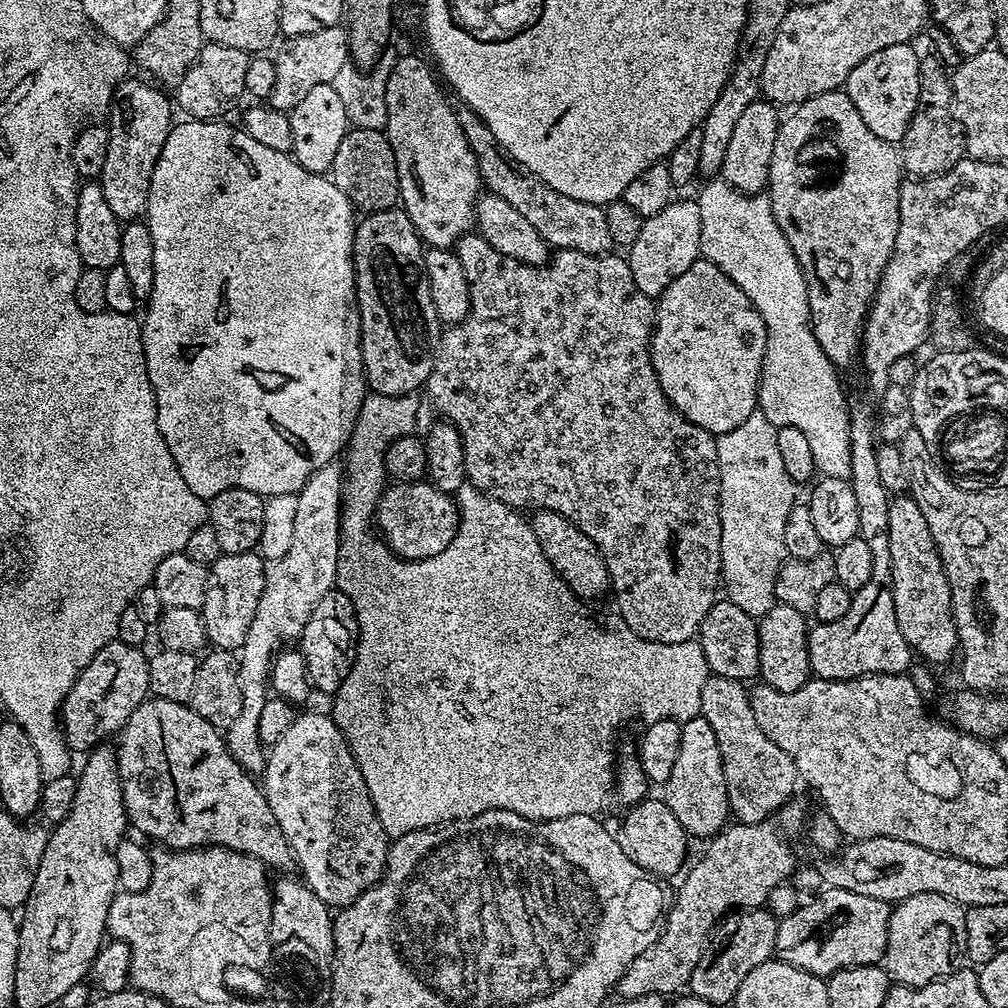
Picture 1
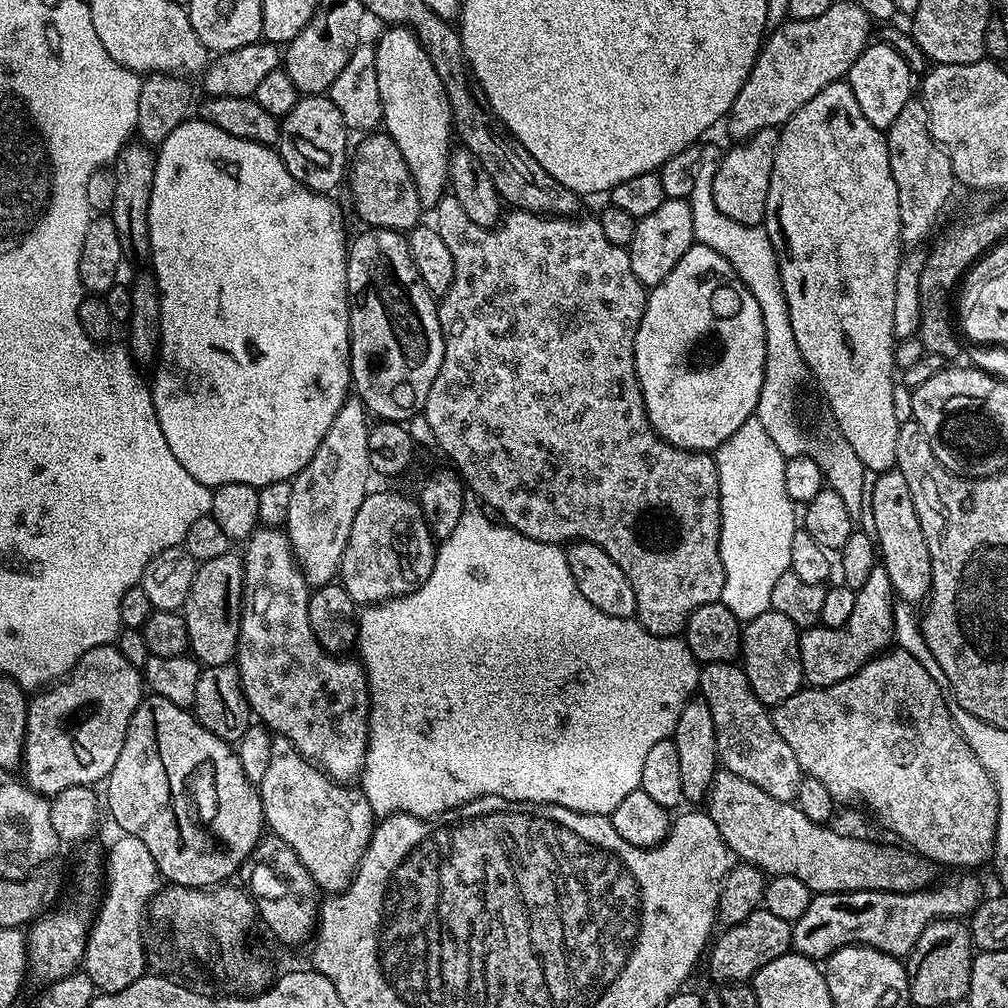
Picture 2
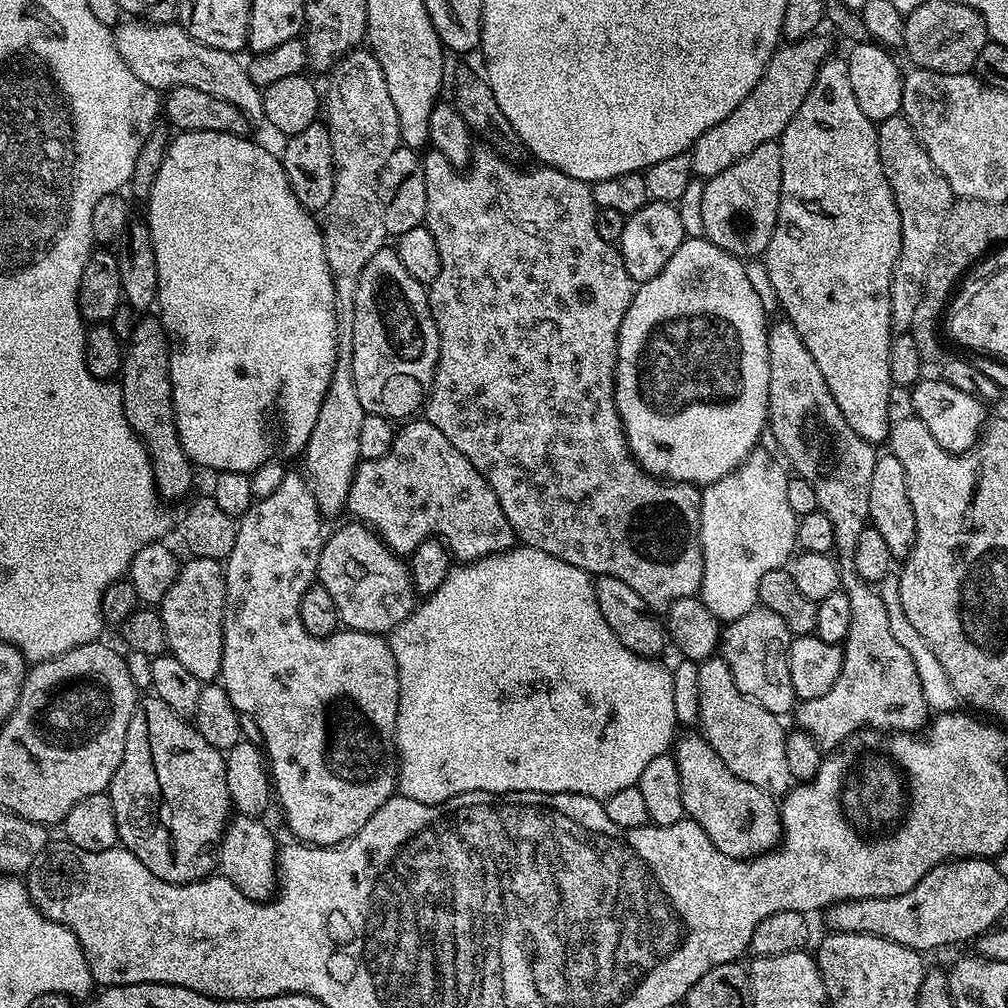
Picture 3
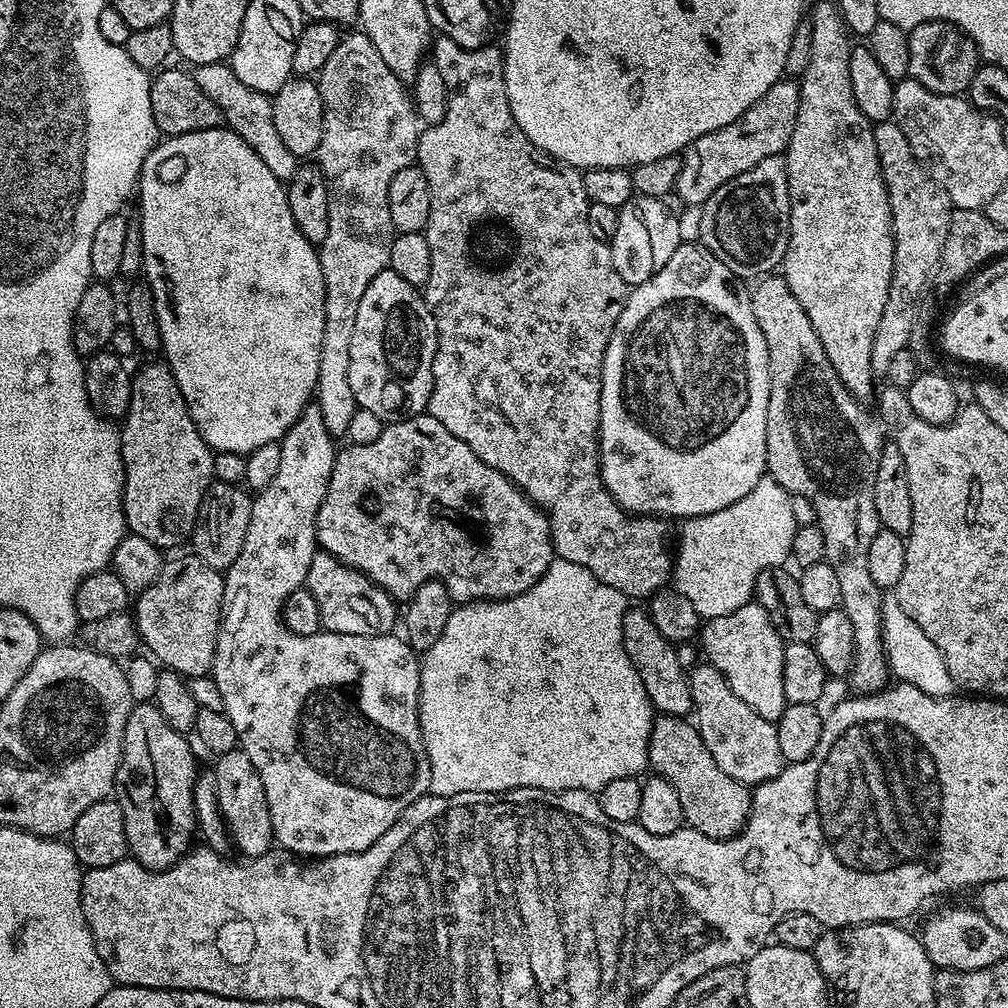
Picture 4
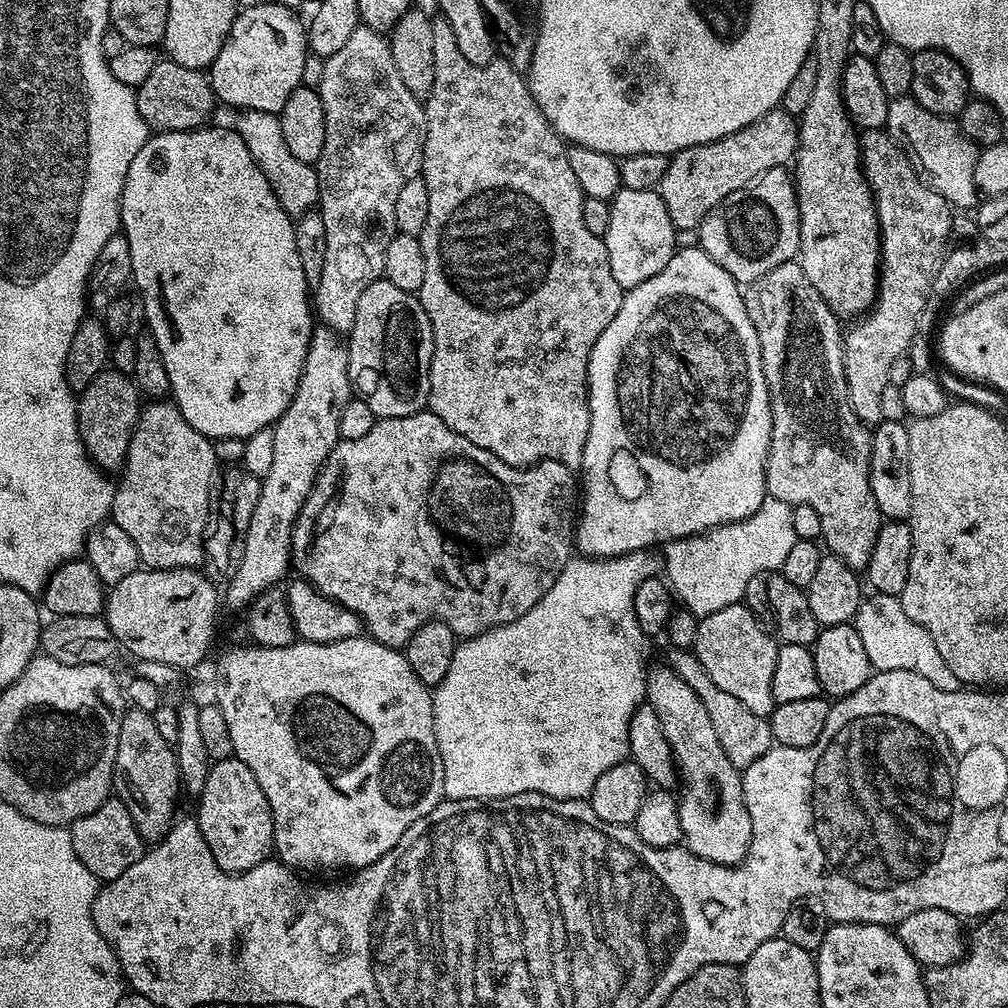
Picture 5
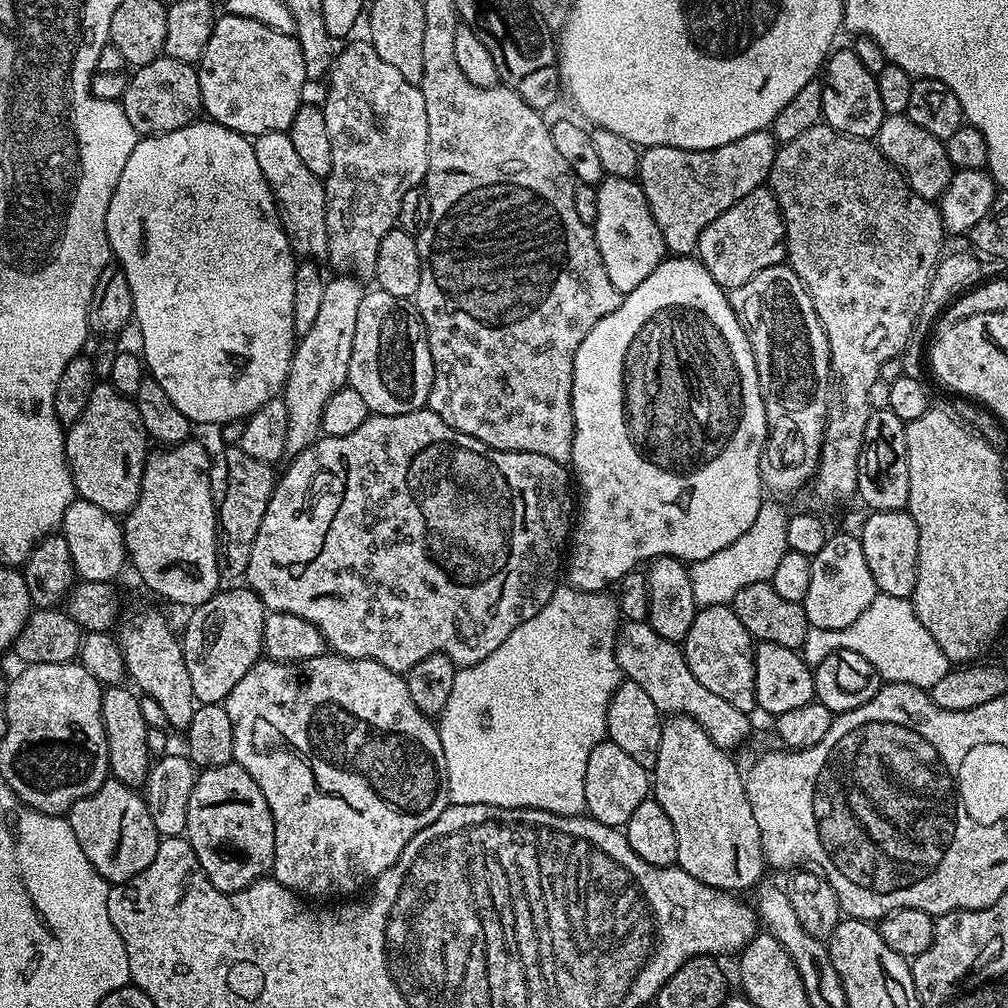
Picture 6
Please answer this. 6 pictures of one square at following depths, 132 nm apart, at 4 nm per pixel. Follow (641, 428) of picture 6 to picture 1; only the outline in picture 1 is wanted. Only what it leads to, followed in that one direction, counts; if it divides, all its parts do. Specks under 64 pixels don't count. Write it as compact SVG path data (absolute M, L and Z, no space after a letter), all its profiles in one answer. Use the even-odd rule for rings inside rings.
M706 259L696 260L694 266L690 266L690 270L686 270L686 274L682 274L682 278L674 278L674 282L670 282L670 286L658 298L656 322L652 329L652 365L658 374L658 382L672 407L677 408L683 414L685 420L689 420L691 424L702 426L702 430L713 434L729 432L734 430L734 426L742 426L742 422L746 422L746 418L750 418L750 414L757 411L756 391L760 389L762 358L767 345L766 326L762 322L758 310L754 310L750 298L746 298L746 294L742 294L742 290L738 290L736 283L717 264L712 264Z

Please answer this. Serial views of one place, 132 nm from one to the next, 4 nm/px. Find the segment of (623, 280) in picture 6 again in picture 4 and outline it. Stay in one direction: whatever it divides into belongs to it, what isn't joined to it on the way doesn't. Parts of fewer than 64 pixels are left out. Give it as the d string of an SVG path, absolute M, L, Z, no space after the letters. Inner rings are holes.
M633 195L625 202L618 214L618 231L610 245L614 258L614 270L630 286L635 286L654 278L682 243L678 234L677 213L667 208L663 199L655 200L649 196Z

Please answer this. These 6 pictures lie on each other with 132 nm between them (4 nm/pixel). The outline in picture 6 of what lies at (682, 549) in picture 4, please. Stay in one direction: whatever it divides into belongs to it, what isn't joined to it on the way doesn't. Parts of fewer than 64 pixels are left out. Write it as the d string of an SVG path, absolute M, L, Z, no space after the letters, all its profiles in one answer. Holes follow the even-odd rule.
M765 499L761 503L758 518L754 518L754 526L750 526L750 530L746 534L742 534L742 538L734 538L734 542L730 542L730 546L718 550L718 554L710 554L710 558L697 560L689 567L690 586L694 586L694 598L700 608L709 608L719 604L731 605L738 590L746 590L746 586L754 586L754 582L771 581L778 561L781 560L782 554L788 551L786 522L789 518L789 513L784 512L783 506L775 504L771 499Z

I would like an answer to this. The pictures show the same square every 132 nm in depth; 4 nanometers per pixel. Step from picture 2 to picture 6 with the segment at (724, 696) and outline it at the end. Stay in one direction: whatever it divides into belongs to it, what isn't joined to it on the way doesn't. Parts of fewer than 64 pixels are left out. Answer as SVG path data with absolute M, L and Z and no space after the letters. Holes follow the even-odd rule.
M628 622L616 633L616 661L621 673L627 679L638 682L642 690L658 706L661 714L668 716L686 715L710 738L719 748L733 750L748 736L752 724L749 713L738 710L738 706L730 706L726 698L718 698L711 690L706 690L694 674L690 674L690 666L686 666L683 647L677 641L662 638L647 622Z

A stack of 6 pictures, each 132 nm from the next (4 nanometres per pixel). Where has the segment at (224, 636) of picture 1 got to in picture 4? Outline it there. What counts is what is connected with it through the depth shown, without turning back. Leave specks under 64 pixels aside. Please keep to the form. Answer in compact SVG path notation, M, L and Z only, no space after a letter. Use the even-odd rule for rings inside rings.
M195 554L169 559L161 568L158 578L146 586L134 600L134 619L140 643L165 669L180 673L185 678L207 677L212 670L214 650L218 646L220 611L224 605L224 572L210 566Z

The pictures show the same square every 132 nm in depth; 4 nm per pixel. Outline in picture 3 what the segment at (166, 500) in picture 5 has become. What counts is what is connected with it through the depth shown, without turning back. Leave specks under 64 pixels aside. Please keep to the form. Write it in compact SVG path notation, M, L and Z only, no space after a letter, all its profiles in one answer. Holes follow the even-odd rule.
M144 314L134 326L134 334L126 342L124 361L118 373L122 390L122 402L126 422L138 439L146 446L154 470L156 486L161 497L176 500L192 488L194 465L176 433L176 419L172 405L172 383L170 382L170 354L168 335L164 323L155 315Z

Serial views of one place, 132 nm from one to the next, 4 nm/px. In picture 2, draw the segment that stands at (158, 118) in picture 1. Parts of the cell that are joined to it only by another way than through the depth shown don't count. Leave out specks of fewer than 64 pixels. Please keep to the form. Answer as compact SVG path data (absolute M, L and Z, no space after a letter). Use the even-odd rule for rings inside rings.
M143 142L125 144L114 161L116 187L110 218L118 230L118 243L122 245L124 260L128 262L130 260L147 261L152 255L148 233L148 211L150 210L150 194L154 190L155 169L156 152Z

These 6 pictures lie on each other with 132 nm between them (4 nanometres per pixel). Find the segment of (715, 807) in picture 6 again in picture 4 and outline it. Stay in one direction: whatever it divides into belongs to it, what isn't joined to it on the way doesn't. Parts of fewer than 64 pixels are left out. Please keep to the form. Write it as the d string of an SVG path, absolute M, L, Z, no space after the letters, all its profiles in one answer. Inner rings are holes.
M632 606L624 613L622 642L630 662L634 662L634 670L638 670L638 678L642 678L642 686L646 686L653 709L665 716L687 717L693 711L689 673L685 665L678 662L676 645L658 634L658 626L654 626L643 607Z

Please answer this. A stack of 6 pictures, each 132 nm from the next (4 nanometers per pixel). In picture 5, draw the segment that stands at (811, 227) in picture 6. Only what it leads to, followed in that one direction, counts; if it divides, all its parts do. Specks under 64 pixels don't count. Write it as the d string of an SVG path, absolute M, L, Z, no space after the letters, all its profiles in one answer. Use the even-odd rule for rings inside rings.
M865 128L859 133L859 137L860 163L868 180L868 189L872 191L876 203L876 217L880 223L880 282L876 290L876 303L859 321L860 328L852 328L849 332L847 329L843 333L844 373L852 415L858 417L865 426L875 426L882 420L882 390L886 390L889 384L890 365L907 353L916 329L921 327L923 320L920 319L924 316L928 295L934 289L936 275L949 247L948 235L952 232L954 209L944 201L942 194L935 192L920 179L908 153L884 128Z

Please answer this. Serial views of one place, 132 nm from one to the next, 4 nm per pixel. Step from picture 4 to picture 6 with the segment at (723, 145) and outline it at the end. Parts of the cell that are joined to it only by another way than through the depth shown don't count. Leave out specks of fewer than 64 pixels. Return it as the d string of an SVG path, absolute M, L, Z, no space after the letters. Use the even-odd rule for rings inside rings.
M768 130L734 138L734 142L726 142L726 146L714 150L682 150L670 146L643 149L638 183L646 194L654 222L658 222L658 230L662 230L665 249L673 257L691 257L702 230L718 214L730 210L734 202L746 198L746 194L767 181L777 151L778 141Z

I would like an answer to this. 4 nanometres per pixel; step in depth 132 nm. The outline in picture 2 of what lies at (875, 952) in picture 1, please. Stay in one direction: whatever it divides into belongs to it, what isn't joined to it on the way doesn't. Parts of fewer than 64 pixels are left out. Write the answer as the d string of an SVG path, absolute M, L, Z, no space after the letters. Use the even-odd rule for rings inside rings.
M952 874L948 881L937 883L921 892L822 892L813 895L802 918L792 925L792 948L802 956L827 958L834 950L848 944L864 944L877 948L891 956L907 957L916 945L916 940L935 920L954 920L971 917L982 899L980 884L972 874Z

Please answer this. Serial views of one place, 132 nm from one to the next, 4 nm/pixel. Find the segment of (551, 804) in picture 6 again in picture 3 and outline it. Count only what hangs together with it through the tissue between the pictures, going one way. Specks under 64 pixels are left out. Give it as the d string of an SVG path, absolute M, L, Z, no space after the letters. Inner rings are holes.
M513 546L507 552L499 552L493 556L487 556L481 560L461 563L453 567L452 573L434 590L432 596L427 597L423 602L417 603L415 609L399 624L392 629L387 637L390 650L394 654L394 662L398 666L398 718L396 719L396 756L398 757L398 792L406 798L414 798L423 804L441 804L458 794L467 792L573 792L583 796L593 796L595 800L605 801L609 796L618 794L618 790L626 790L639 785L642 778L642 770L646 770L646 765L654 758L665 755L673 747L678 736L678 725L674 714L674 682L671 671L663 668L656 658L639 656L622 646L610 630L606 618L602 618L602 610L598 610L596 601L596 585L593 577L587 572L578 570L578 566L570 566L570 562L562 562L562 558L554 558L554 554L546 554L546 550L529 548L527 546Z

